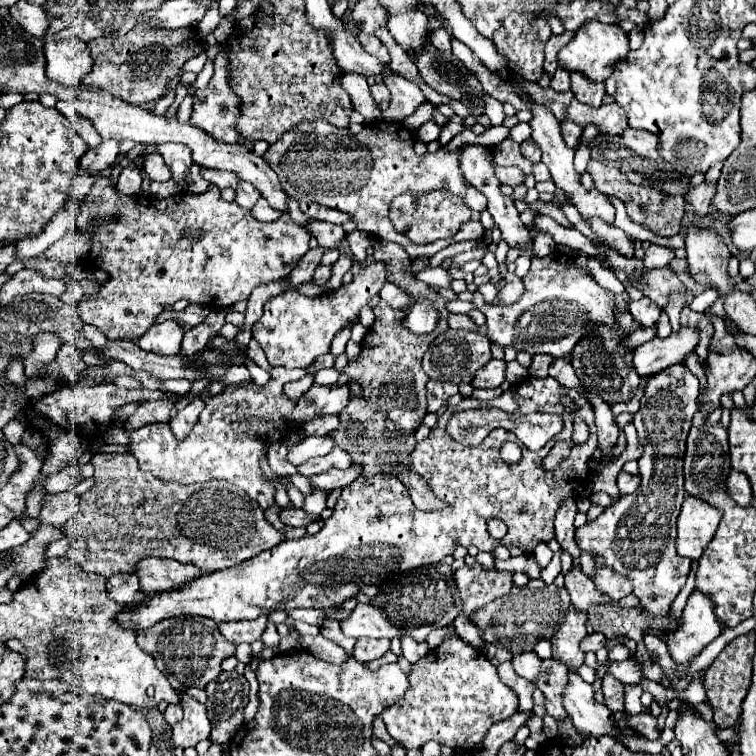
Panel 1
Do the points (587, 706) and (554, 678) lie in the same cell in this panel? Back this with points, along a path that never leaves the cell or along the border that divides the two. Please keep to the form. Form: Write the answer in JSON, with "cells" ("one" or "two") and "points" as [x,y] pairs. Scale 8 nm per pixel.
{"cells":"two","points":[[568,719],[567,711],[565,710],[565,708],[563,708],[562,705],[561,694],[564,690],[564,687],[567,686],[568,673],[572,671]]}

